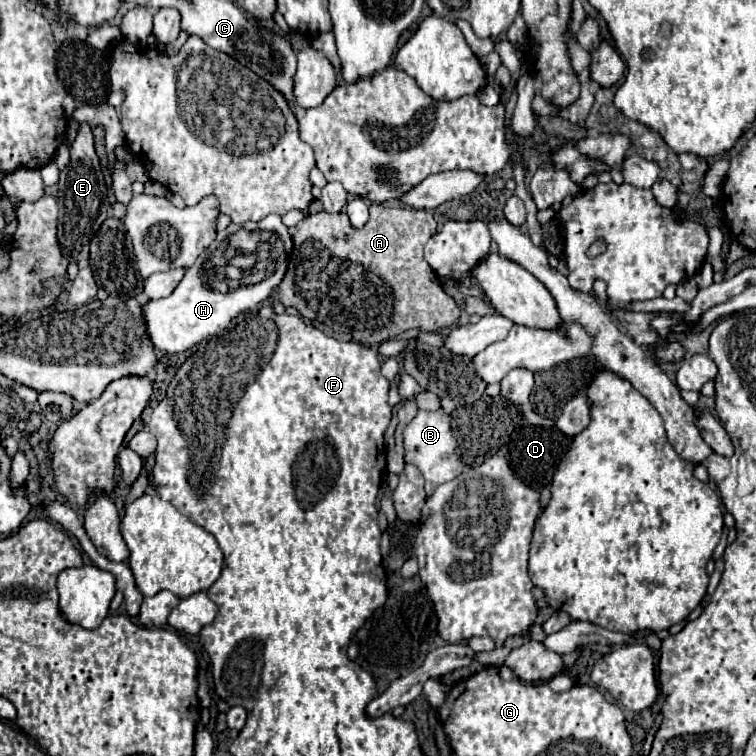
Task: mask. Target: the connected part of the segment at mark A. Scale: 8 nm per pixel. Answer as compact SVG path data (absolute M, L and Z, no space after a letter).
M373 203L369 207L371 217L361 231L355 231L349 225L349 219L343 211L309 213L305 219L301 219L295 227L289 229L295 247L291 253L291 263L285 273L285 279L279 285L279 301L285 307L295 307L305 319L315 319L323 325L331 325L337 333L349 333L353 341L365 347L393 339L399 335L399 331L415 327L423 331L441 331L457 323L457 303L441 289L439 277L423 259L423 247L427 239L437 231L437 223L429 211L413 211L415 209Z

